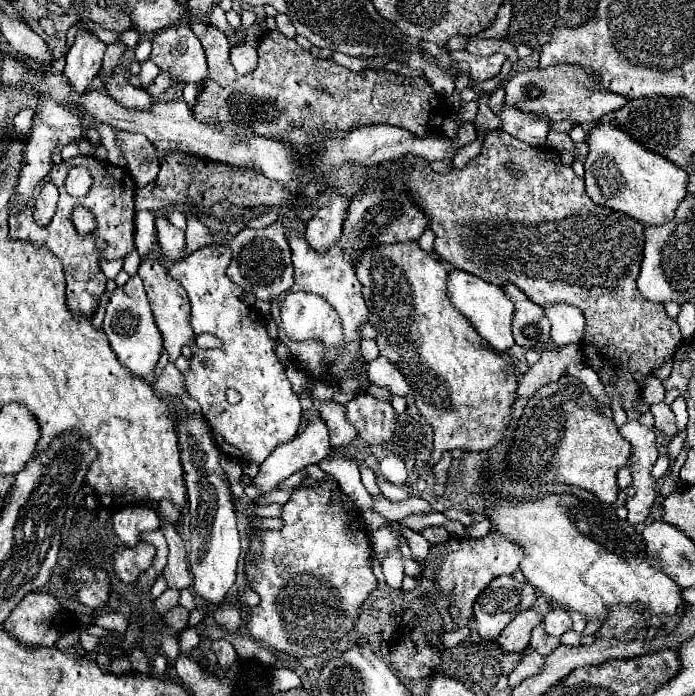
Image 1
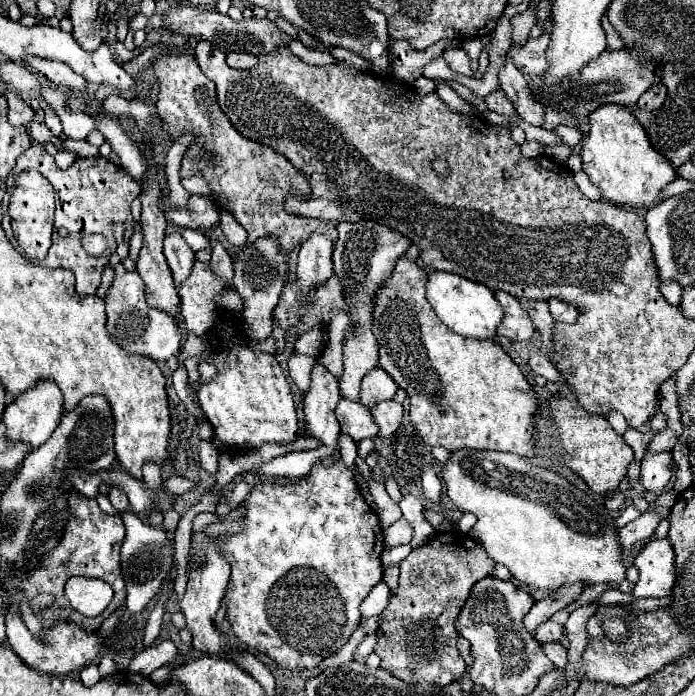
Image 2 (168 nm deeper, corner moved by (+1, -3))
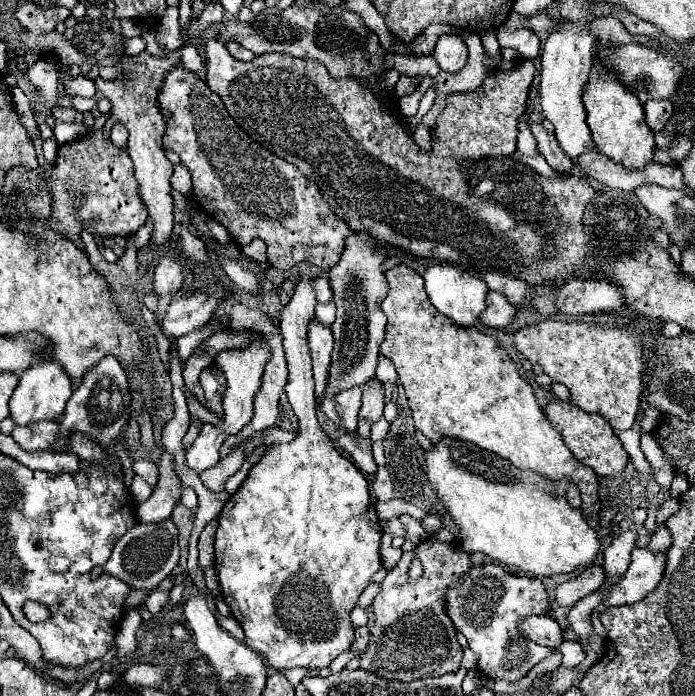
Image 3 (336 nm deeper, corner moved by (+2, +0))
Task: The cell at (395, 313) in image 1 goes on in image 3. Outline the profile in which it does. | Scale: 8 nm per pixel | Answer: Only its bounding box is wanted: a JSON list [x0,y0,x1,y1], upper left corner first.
[380,265,600,527]

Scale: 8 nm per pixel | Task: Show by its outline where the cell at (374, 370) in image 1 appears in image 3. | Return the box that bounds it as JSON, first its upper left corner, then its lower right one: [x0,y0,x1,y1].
[336,387,362,437]

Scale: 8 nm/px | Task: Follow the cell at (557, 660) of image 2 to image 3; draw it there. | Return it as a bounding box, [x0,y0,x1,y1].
[558,641,586,667]

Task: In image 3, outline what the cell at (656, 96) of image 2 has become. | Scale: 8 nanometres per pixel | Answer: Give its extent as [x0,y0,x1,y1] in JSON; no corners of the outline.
[644,99,672,133]

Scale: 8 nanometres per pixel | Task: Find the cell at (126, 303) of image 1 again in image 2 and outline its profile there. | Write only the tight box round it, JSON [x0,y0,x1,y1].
[105,272,185,362]

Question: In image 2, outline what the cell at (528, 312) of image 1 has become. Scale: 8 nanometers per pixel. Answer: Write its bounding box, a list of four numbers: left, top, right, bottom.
[495,292,535,342]

